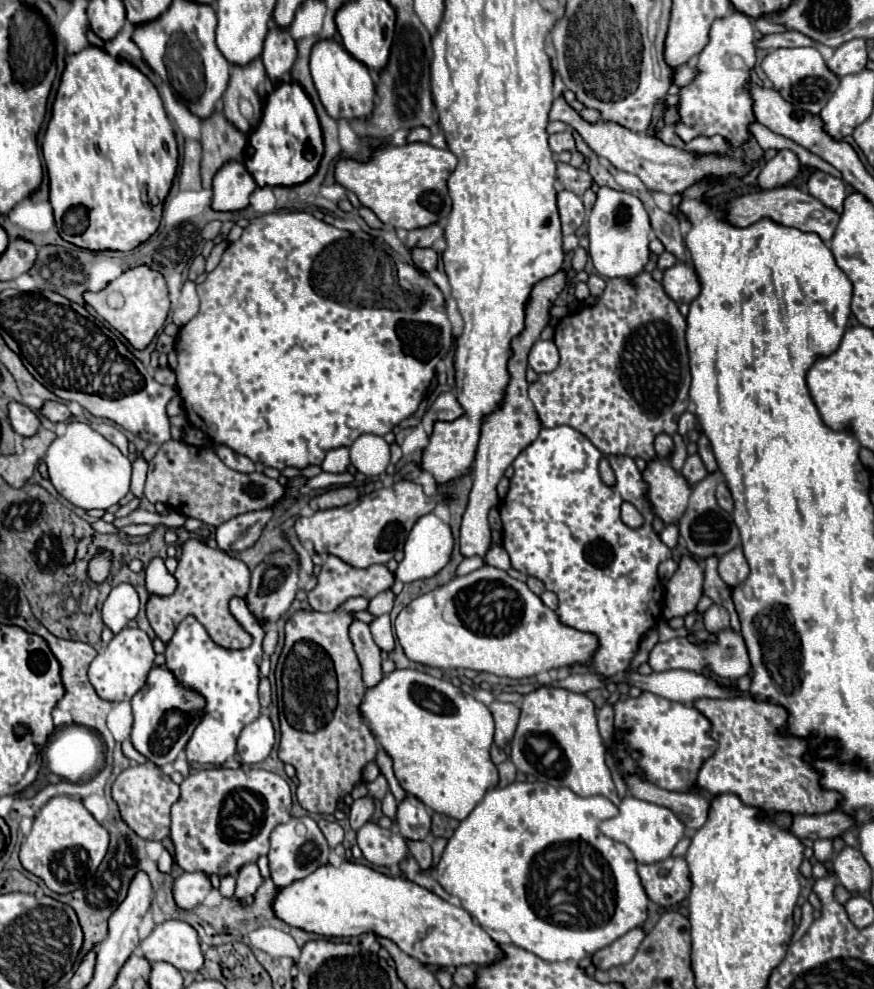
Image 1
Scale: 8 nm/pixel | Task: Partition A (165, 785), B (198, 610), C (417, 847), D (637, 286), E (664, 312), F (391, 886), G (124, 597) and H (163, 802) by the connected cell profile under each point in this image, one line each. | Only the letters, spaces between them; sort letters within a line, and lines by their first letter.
A H
B
C
D E
F
G

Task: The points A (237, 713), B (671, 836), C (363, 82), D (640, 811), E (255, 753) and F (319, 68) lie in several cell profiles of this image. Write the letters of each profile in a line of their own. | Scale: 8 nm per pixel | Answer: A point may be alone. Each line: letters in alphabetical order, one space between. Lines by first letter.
A
B D
C F
E

